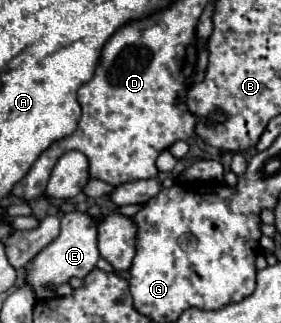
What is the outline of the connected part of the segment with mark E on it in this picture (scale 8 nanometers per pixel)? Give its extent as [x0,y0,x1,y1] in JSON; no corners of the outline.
[26,211,100,299]

